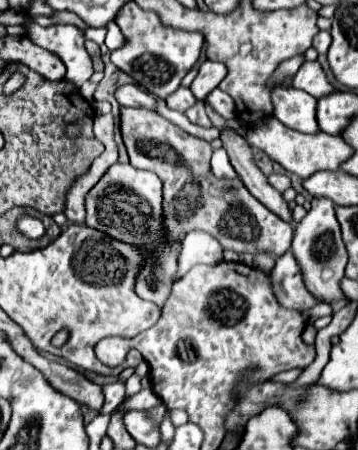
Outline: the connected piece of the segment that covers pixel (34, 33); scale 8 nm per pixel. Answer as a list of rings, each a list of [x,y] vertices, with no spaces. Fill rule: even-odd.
[[[27,23],[27,27],[29,27],[29,39],[31,39],[33,43],[37,43],[39,47],[45,47],[47,51],[53,51],[55,55],[59,55],[61,61],[63,61],[65,67],[67,67],[67,75],[65,75],[65,79],[69,79],[71,83],[75,83],[77,89],[81,91],[81,95],[83,95],[87,101],[91,101],[93,91],[95,91],[97,85],[89,81],[89,77],[91,77],[89,69],[93,69],[93,61],[91,61],[87,49],[85,49],[85,45],[83,45],[83,43],[85,43],[85,39],[83,39],[83,31],[77,29],[77,27],[71,27],[71,25],[39,27],[39,25],[35,25],[35,23]]]

